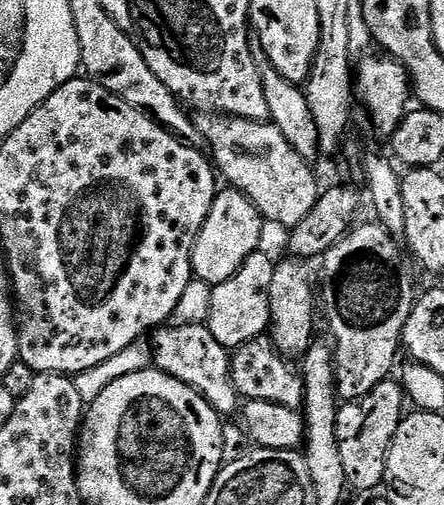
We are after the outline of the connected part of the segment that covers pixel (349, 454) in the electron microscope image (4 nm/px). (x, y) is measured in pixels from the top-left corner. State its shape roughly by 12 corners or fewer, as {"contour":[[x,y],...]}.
{"contour":[[388,379],[338,406],[346,484],[387,476],[402,384]]}

